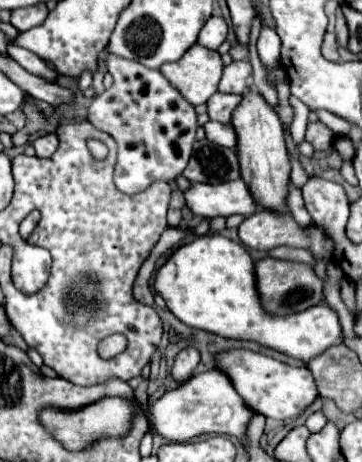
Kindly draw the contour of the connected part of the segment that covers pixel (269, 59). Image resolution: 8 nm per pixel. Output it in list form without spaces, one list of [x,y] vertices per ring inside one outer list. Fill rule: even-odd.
[[[269,27],[261,29],[259,41],[257,41],[257,53],[259,53],[259,59],[265,65],[267,73],[273,73],[279,67],[281,41],[279,41],[279,35],[273,29],[269,29]]]

